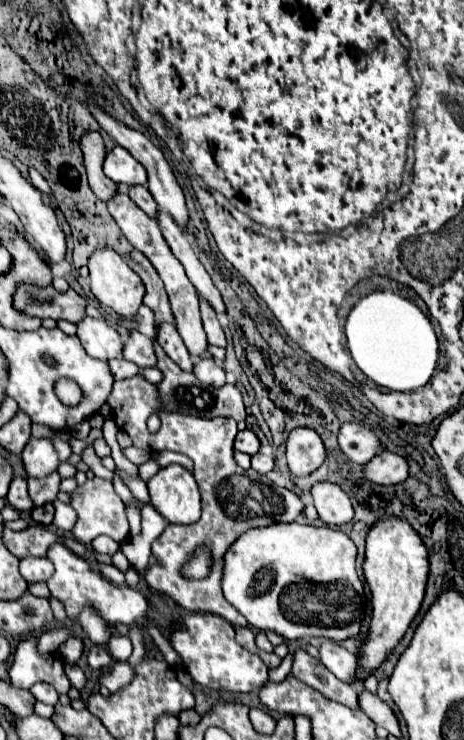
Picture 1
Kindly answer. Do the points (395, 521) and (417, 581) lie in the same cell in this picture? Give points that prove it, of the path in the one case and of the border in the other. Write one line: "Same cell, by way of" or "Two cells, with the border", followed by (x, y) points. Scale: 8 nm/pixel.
Same cell, by way of (418, 580)

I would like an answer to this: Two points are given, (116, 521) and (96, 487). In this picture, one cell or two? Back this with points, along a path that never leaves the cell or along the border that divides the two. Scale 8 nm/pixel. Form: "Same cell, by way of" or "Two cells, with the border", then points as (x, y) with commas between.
Same cell, by way of (106, 505)

